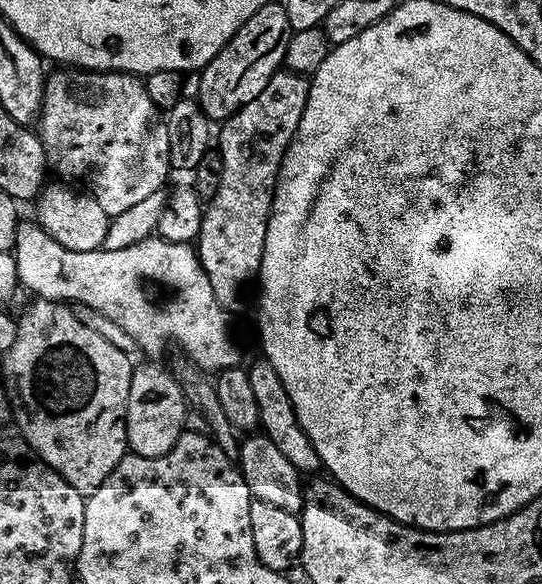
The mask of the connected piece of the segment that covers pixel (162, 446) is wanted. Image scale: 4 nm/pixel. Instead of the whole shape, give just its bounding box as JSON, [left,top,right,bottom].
[128,360,190,458]

